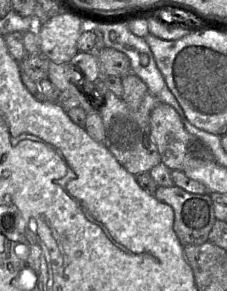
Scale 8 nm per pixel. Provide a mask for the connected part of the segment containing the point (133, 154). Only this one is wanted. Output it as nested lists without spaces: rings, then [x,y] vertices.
[[[101,76],[98,94],[103,99],[103,103],[99,107],[99,114],[105,128],[104,145],[132,175],[148,173],[161,163],[158,149],[150,135],[150,115],[160,101],[148,92],[140,107],[137,110],[132,110],[121,98],[107,89],[103,82],[103,76]]]

